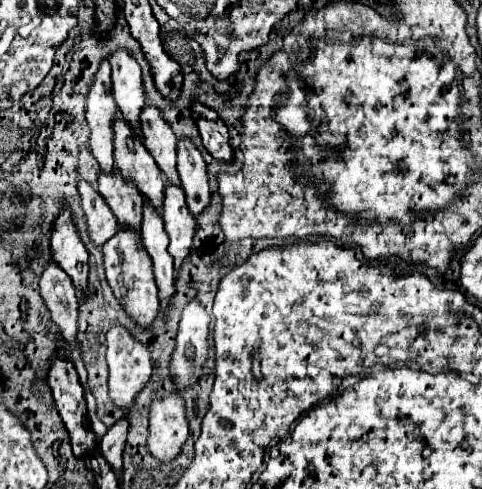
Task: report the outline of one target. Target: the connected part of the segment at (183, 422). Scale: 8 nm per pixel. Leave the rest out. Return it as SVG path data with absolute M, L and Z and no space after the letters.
M180 392L154 400L150 404L150 436L148 450L160 462L170 462L180 454L182 444L188 438L186 408Z

